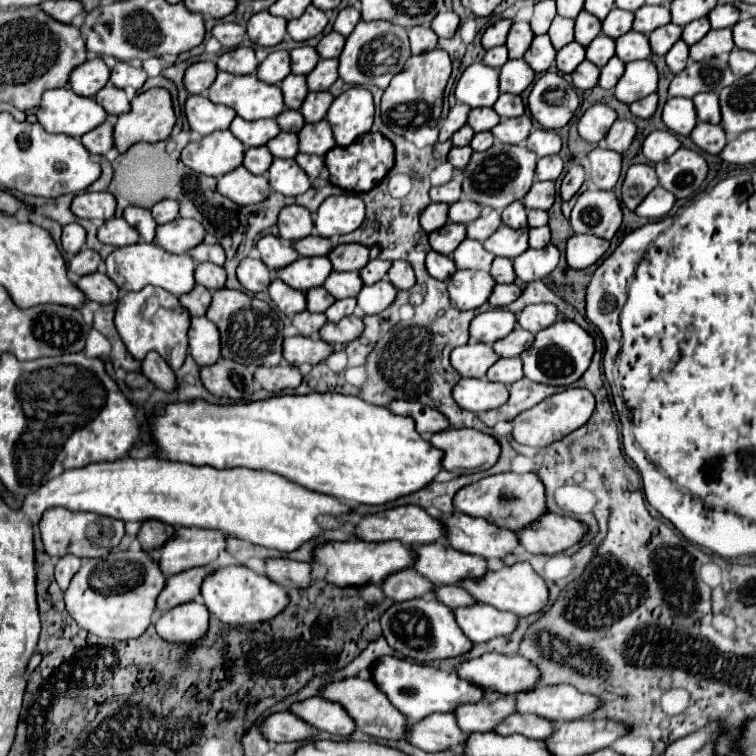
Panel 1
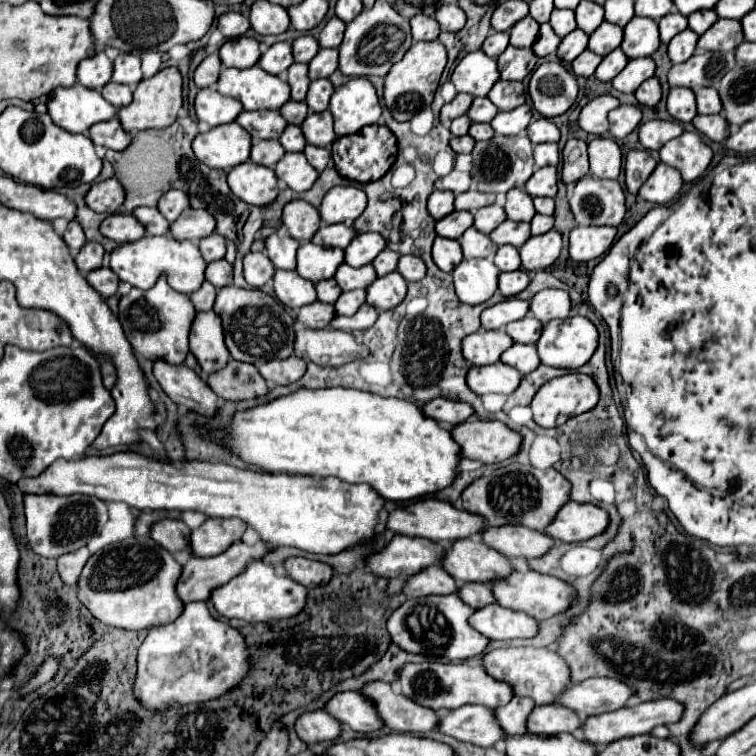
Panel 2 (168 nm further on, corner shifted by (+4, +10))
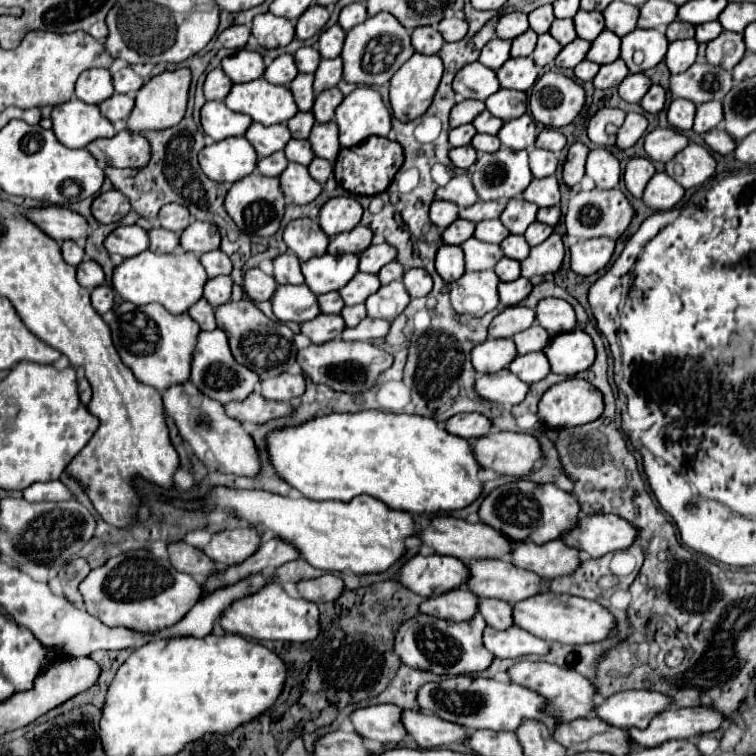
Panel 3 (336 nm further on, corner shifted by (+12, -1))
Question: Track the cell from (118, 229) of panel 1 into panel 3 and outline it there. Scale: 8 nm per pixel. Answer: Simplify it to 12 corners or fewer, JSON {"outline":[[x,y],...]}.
{"outline":[[138,225],[118,227],[104,239],[108,253],[134,257],[148,249]]}

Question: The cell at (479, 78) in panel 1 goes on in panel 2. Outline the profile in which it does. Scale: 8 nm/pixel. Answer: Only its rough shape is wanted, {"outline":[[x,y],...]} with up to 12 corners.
{"outline":[[482,50],[464,56],[452,74],[456,90],[486,96],[498,78]]}

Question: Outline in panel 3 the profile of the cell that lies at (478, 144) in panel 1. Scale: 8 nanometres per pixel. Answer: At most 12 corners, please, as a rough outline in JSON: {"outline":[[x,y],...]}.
{"outline":[[476,133],[470,143],[476,151],[492,153],[500,147],[494,135]]}

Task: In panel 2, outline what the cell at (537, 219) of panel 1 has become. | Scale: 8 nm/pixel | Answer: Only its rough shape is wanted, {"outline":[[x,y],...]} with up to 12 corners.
{"outline":[[534,198],[536,212],[554,214],[554,198]]}

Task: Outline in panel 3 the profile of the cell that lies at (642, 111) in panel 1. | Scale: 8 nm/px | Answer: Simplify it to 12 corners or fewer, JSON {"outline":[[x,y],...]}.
{"outline":[[652,85],[640,107],[646,113],[664,109],[666,91],[660,85]]}

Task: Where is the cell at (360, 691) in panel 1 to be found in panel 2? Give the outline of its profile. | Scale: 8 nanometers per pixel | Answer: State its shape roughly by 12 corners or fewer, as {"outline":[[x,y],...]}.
{"outline":[[386,682],[360,692],[376,702],[392,730],[430,732],[434,710],[396,694]]}

